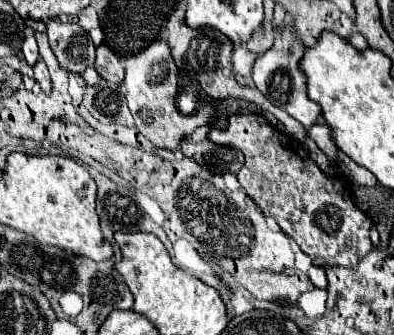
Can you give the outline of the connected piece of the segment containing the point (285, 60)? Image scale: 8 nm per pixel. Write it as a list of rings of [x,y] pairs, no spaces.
[[[285,25],[281,31],[275,31],[273,47],[255,59],[255,63],[253,63],[253,81],[255,81],[257,89],[273,105],[287,111],[293,119],[297,119],[301,125],[305,125],[309,129],[315,123],[315,119],[321,115],[321,109],[319,109],[317,103],[309,101],[309,97],[305,93],[305,77],[299,71],[299,59],[303,57],[303,53],[305,53],[303,41],[297,39],[291,25]]]

